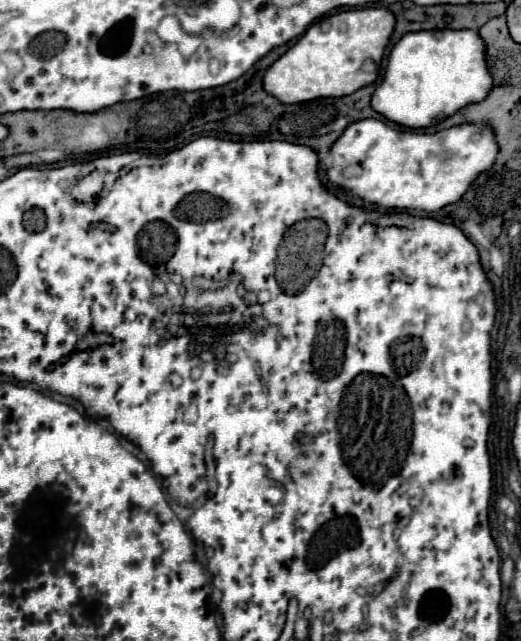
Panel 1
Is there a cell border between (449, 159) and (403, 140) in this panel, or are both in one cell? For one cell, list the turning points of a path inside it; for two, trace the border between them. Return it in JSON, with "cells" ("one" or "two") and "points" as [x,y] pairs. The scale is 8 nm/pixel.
{"cells":"one","points":[[426,145]]}

